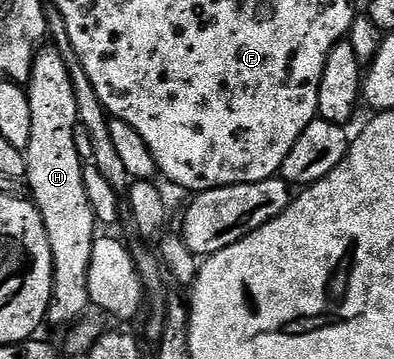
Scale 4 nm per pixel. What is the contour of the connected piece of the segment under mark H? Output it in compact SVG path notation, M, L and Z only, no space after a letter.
M42 47L35 53L26 94L32 107L32 139L28 139L28 147L24 151L24 181L30 184L29 196L44 219L44 231L48 231L54 268L54 286L46 321L70 327L83 320L87 316L86 309L91 308L88 263L92 259L96 222L92 205L84 192L84 158L76 151L74 142L74 128L79 124L76 96L69 69L57 49Z

